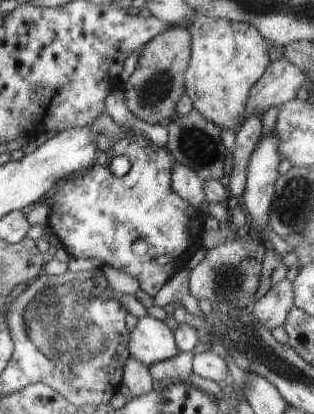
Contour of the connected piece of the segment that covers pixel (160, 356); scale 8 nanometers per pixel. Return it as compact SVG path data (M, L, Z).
M143 316L135 322L135 327L128 331L128 357L135 357L143 365L179 355L174 342L173 332L161 320L152 316Z

